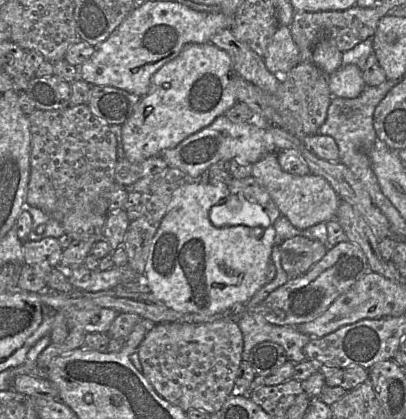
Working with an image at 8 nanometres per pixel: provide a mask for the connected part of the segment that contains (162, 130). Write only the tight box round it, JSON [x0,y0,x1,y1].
[122,43,238,163]

